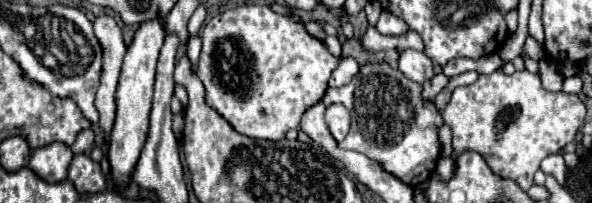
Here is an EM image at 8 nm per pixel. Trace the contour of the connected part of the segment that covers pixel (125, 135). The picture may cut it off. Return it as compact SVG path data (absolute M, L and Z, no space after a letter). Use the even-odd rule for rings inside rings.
M155 19L151 23L143 23L133 37L133 43L127 47L123 69L115 93L117 117L109 135L109 163L113 171L113 179L117 185L125 185L131 179L131 171L139 159L139 153L145 145L149 133L149 113L153 101L153 81L155 81L155 65L159 51L165 41L165 31L161 29L161 21Z

